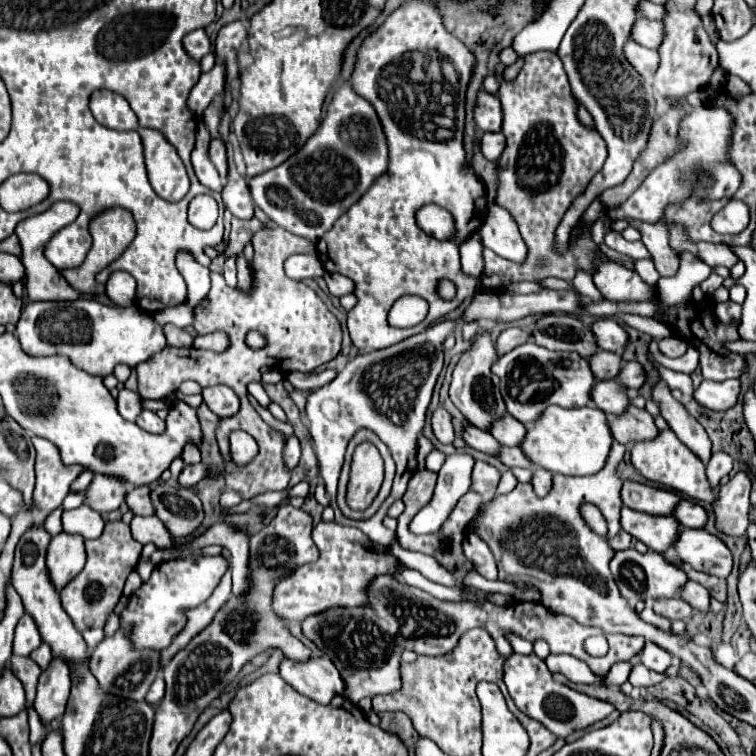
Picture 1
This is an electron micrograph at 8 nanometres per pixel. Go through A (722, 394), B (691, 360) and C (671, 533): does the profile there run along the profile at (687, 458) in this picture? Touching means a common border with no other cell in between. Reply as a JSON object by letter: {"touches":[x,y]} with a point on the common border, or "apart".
{"A":"apart","B":"apart","C":"apart"}

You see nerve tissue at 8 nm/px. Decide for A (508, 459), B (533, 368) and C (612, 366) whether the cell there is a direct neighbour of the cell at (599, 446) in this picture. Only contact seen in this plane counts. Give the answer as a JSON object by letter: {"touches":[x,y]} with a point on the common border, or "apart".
{"A":{"touches":[527,457]},"B":{"touches":[561,407]},"C":"apart"}

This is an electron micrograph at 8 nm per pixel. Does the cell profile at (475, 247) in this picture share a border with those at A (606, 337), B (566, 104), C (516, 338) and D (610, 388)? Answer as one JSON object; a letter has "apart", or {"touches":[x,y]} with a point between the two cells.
{"A":"apart","B":{"touches":[482,262]},"C":"apart","D":"apart"}

